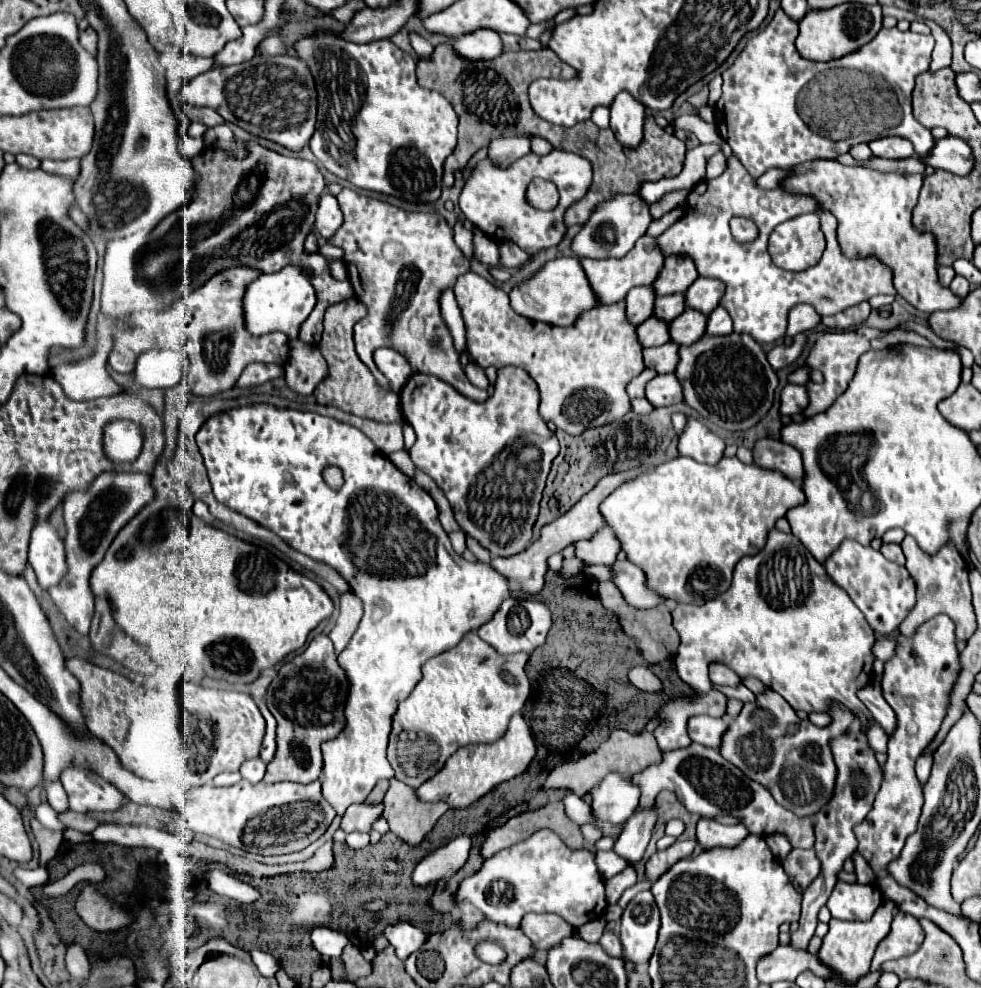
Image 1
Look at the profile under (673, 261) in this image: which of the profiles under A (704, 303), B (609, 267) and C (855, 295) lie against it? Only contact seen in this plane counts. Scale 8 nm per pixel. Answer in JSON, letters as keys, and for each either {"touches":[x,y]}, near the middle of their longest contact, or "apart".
{"A":{"touches":[691,284]},"B":{"touches":[660,270]},"C":{"touches":[689,257]}}

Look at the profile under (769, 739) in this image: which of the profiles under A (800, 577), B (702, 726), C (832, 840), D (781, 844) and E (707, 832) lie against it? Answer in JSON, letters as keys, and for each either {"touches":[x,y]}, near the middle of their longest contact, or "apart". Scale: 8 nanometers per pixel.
{"A":{"touches":[783,697]},"B":{"touches":[724,733]},"C":{"touches":[835,768]},"D":"apart","E":"apart"}

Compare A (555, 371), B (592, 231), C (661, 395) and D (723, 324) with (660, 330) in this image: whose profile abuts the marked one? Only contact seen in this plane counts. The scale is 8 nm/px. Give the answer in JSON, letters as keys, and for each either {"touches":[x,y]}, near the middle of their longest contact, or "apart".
{"A":{"touches":[638,338]},"B":"apart","C":"apart","D":"apart"}

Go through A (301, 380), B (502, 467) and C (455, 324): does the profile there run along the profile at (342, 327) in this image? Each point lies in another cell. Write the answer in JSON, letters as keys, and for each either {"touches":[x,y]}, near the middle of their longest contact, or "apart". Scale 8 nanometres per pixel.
{"A":{"touches":[327,368]},"B":{"touches":[399,406]},"C":"apart"}

